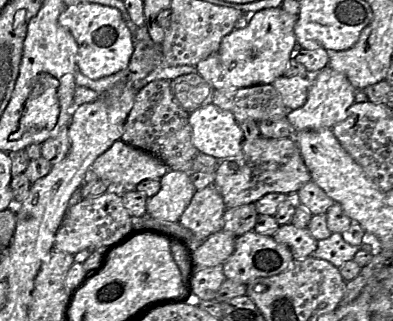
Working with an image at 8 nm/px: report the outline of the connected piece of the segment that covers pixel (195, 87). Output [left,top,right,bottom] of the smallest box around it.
[170,72,214,114]

